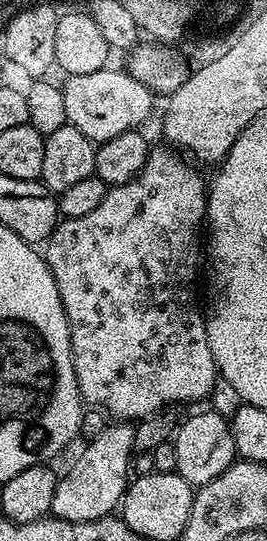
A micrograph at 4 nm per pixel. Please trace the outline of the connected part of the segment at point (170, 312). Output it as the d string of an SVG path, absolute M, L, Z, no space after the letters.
M150 148L147 163L143 171L135 175L135 179L131 179L126 185L112 186L103 195L103 203L99 203L99 207L95 207L95 211L90 211L88 215L64 218L43 245L43 256L55 279L55 287L59 287L59 299L63 299L63 311L67 315L71 331L75 379L81 392L82 402L104 409L110 418L121 423L139 422L152 413L160 413L166 407L173 407L169 405L175 404L176 401L204 402L219 376L217 364L211 355L211 347L207 343L206 314L203 312L202 302L201 305L197 302L197 268L200 265L202 268L203 265L202 233L207 221L207 181L206 178L205 181L201 178L202 170L196 164L190 163L172 148L164 148Z

